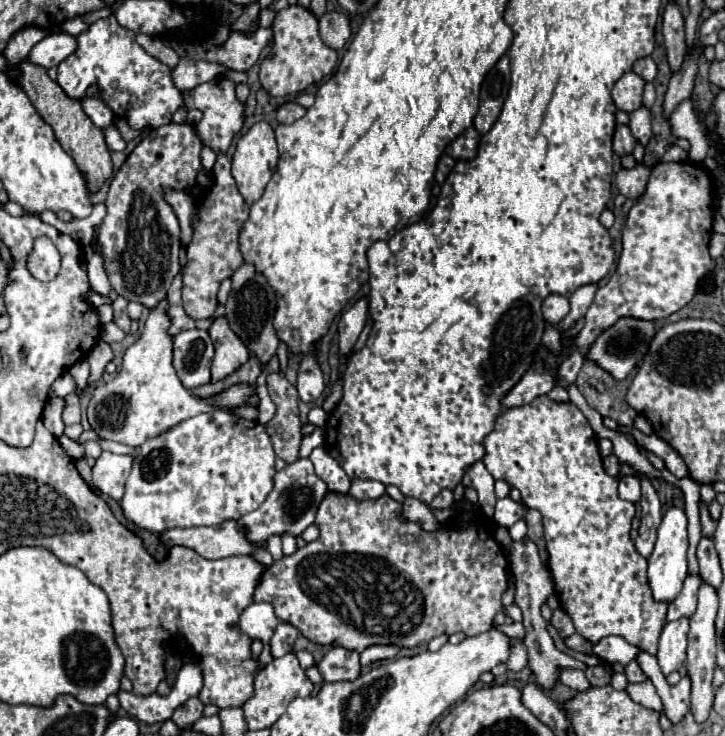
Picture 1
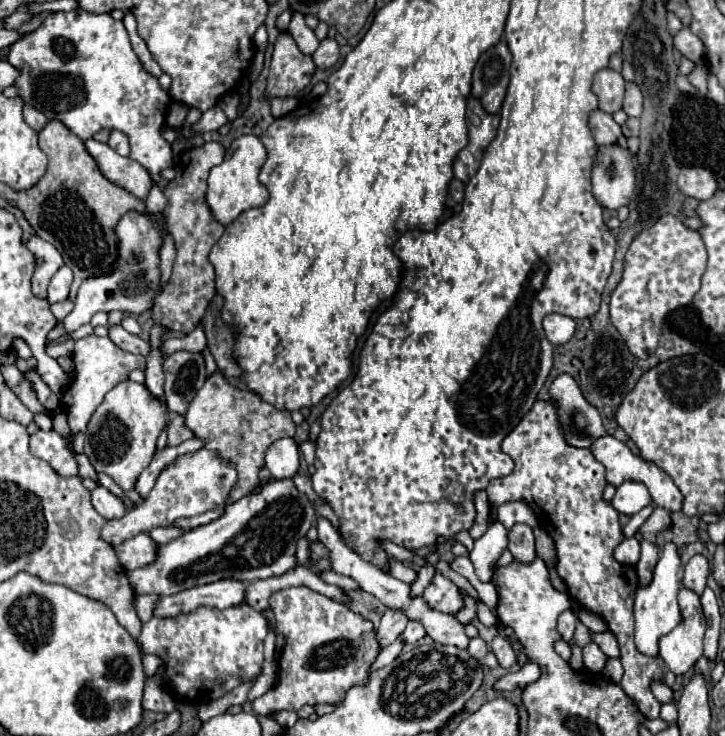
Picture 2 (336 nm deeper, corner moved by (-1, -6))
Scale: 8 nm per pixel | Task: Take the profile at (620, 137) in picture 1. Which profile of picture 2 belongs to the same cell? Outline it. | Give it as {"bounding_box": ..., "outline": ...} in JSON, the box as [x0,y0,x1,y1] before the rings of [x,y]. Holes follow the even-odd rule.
{"bounding_box":[590,110,622,146],"outline":[[[594,110],[590,114],[590,128],[594,132],[594,140],[598,146],[610,146],[616,144],[622,136],[620,126],[614,122],[610,114],[604,114],[602,110]]]}

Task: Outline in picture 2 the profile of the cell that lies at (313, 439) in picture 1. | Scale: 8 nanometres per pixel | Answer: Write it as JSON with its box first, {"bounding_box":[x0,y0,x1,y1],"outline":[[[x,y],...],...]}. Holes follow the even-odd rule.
{"bounding_box":[266,438,300,478],"outline":[[[294,438],[276,440],[266,452],[266,468],[272,478],[292,478],[300,468],[300,454]]]}

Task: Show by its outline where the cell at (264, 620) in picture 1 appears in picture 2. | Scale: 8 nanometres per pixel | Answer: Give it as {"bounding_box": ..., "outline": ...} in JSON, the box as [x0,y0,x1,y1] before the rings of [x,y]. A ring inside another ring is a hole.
{"bounding_box":[140,606,268,704],"outline":[[[232,606],[228,610],[216,610],[216,608],[198,608],[192,614],[180,614],[174,618],[152,618],[142,626],[140,644],[142,652],[152,652],[162,656],[164,668],[166,668],[166,684],[180,694],[184,700],[190,700],[194,704],[202,704],[212,698],[222,698],[228,690],[236,688],[240,682],[246,682],[248,678],[254,678],[262,670],[264,662],[264,638],[268,634],[268,622],[266,618],[254,610],[252,606]]]}

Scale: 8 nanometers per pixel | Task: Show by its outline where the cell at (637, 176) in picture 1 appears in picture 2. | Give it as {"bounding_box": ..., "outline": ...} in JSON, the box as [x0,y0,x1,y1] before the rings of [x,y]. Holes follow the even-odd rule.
{"bounding_box":[592,146,636,210],"outline":[[[600,146],[592,168],[592,192],[600,206],[618,210],[626,206],[636,182],[632,154],[620,146]]]}

